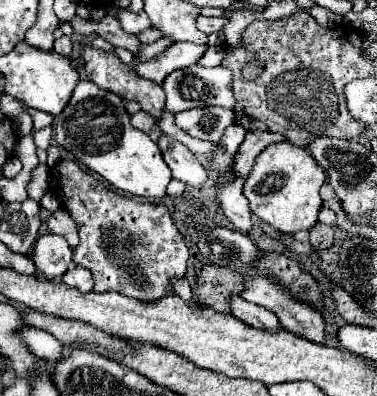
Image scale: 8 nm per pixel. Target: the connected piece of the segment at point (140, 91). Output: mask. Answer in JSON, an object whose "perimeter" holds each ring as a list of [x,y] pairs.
{"perimeter":[[[81,45],[79,55],[81,55],[79,59],[81,59],[81,63],[83,63],[83,69],[85,69],[87,77],[89,77],[93,83],[97,83],[101,89],[109,89],[109,91],[117,93],[117,95],[123,97],[123,99],[133,99],[133,101],[137,101],[137,103],[141,105],[141,109],[147,111],[149,115],[153,115],[155,119],[161,115],[161,111],[165,109],[165,93],[163,93],[161,85],[157,85],[157,83],[153,83],[153,81],[149,81],[149,79],[139,77],[139,75],[137,75],[129,65],[125,65],[113,51],[107,53],[107,51],[97,49],[97,47]]]}

